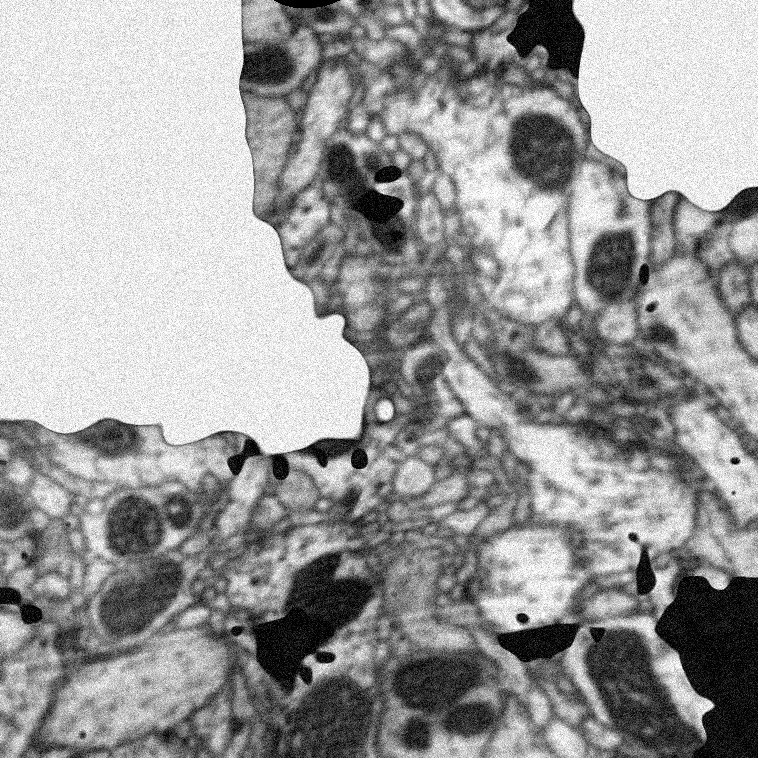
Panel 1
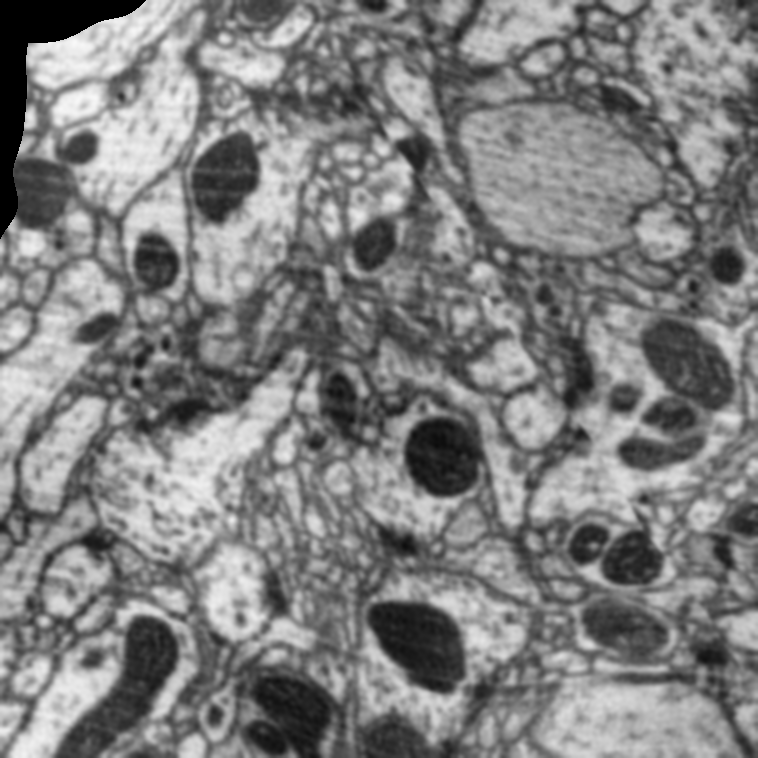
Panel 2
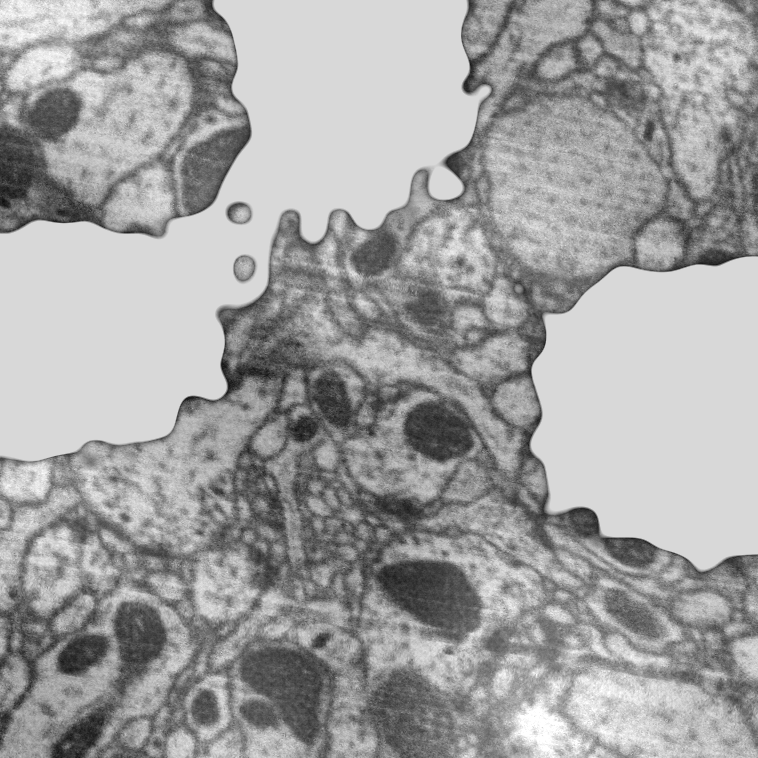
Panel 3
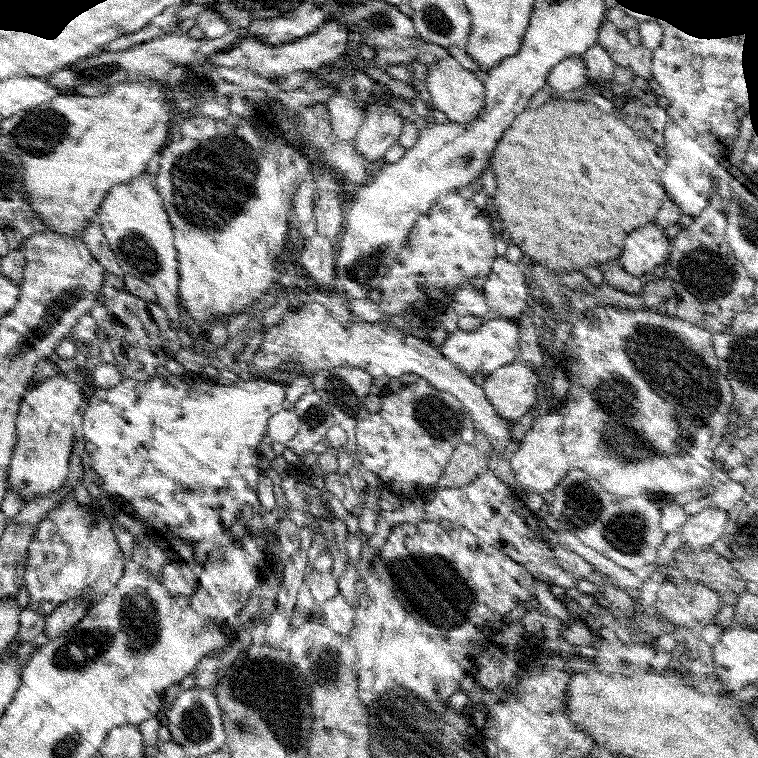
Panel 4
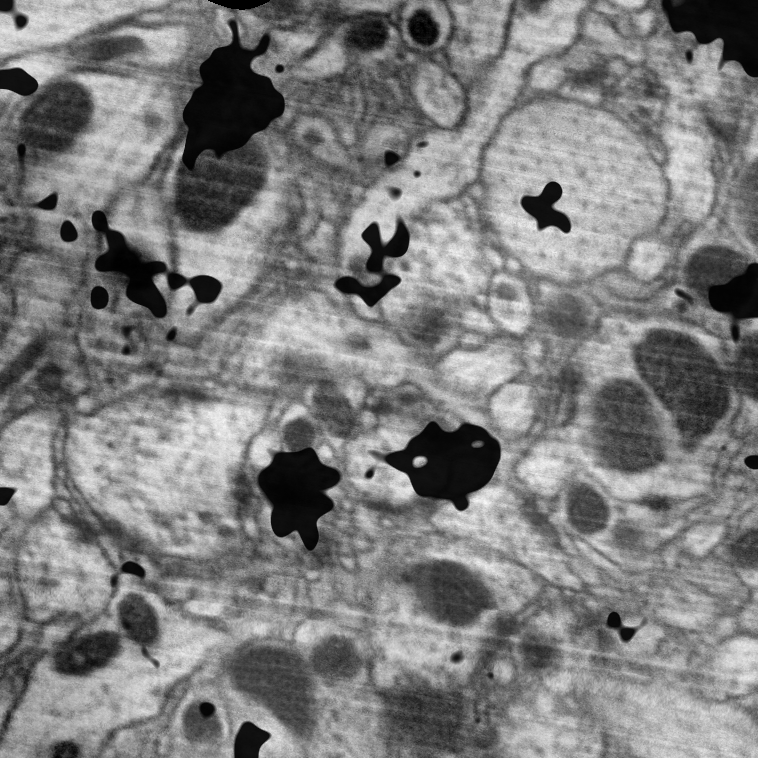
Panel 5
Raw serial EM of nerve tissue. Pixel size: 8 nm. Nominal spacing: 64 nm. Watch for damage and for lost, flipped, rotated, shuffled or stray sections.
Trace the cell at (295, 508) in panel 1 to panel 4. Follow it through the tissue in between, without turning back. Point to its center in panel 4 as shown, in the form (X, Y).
(466, 463)

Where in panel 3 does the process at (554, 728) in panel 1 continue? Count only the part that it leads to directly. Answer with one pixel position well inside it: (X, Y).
(180, 750)

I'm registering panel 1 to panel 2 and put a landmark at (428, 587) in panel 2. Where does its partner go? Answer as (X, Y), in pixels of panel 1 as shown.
(326, 536)

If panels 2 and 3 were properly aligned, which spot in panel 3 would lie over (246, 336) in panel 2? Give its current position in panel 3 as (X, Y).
(235, 328)

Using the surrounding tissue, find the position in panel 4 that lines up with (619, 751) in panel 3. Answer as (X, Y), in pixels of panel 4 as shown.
(609, 749)

